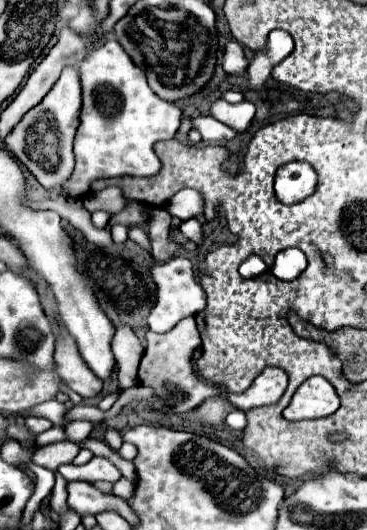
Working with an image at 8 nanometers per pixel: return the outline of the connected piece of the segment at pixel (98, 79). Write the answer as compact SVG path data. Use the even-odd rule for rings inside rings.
M109 38L103 46L93 50L81 64L81 86L83 86L83 110L81 110L81 124L75 136L75 170L69 180L63 182L63 190L71 196L85 196L91 192L91 184L101 178L113 176L153 176L161 168L153 152L153 144L157 140L175 138L175 132L181 126L183 112L169 102L161 102L161 98L149 88L145 74L141 68L129 60L125 50L115 38Z

